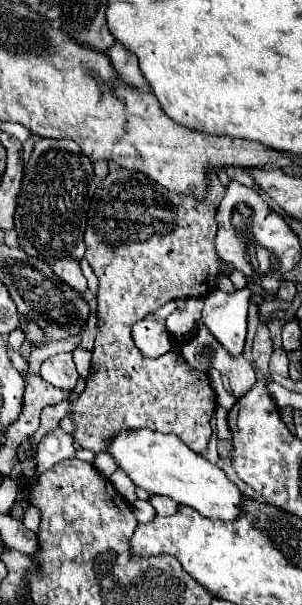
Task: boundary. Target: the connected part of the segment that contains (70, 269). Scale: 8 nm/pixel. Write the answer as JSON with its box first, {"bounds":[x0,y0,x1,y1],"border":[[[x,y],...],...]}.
{"bounds":[53,258,87,296],"border":[[[65,258],[65,260],[57,260],[53,264],[53,272],[69,286],[69,288],[75,288],[75,292],[81,292],[81,296],[85,296],[87,292],[87,280],[81,272],[81,266],[77,260],[71,260],[71,258]]]}

